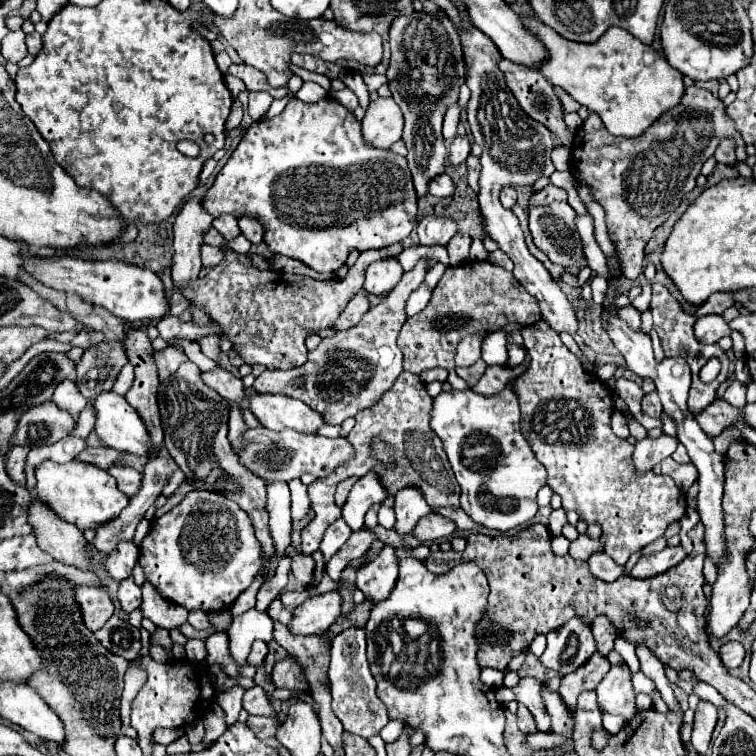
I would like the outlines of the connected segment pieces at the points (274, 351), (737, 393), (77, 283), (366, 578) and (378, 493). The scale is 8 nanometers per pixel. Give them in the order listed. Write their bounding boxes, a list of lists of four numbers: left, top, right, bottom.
[[183,244,403,370],[723,380,745,408],[23,256,169,324],[355,546,397,604],[342,472,387,530]]

